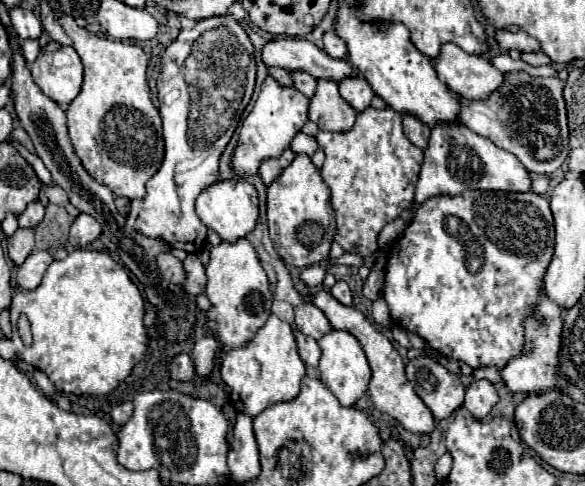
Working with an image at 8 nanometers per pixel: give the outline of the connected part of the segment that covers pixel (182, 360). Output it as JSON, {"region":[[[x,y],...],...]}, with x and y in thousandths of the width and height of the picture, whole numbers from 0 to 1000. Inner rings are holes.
{"region":[[[304,728],[294,737],[291,745],[291,774],[304,786],[328,786],[335,782],[335,765],[332,765],[332,745],[321,728]]]}

